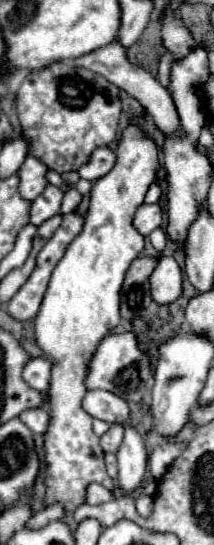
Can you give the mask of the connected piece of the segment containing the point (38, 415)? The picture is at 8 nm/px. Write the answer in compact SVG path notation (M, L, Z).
M36 407L36 409L26 409L20 415L20 421L32 431L32 433L44 433L46 425L48 425L48 411L44 407Z

